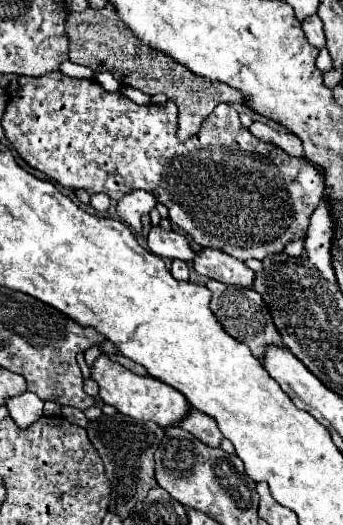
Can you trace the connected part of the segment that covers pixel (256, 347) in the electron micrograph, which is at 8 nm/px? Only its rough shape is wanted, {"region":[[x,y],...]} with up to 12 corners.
{"region":[[208,279],[210,309],[262,361],[282,337],[262,297]]}

